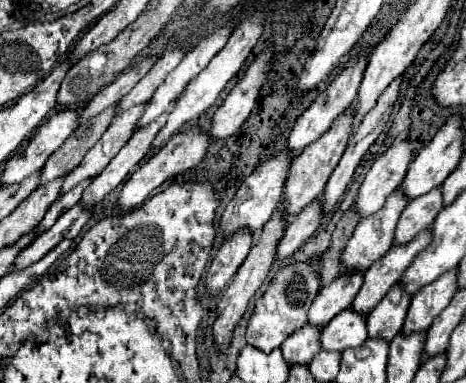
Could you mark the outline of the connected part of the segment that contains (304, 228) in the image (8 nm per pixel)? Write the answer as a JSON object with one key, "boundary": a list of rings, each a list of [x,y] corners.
{"boundary":[[[315,200],[311,206],[307,206],[291,226],[287,226],[285,236],[277,244],[277,258],[279,260],[289,260],[321,226],[323,216],[319,210],[319,200]]]}

